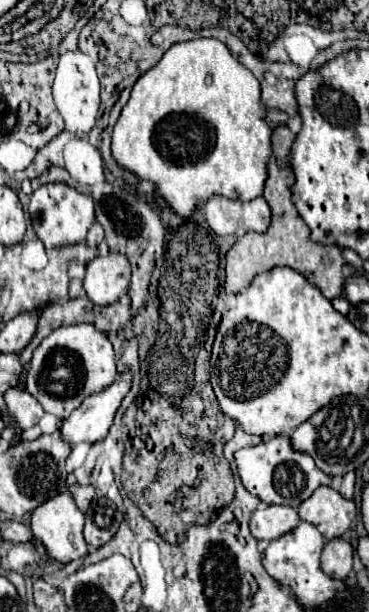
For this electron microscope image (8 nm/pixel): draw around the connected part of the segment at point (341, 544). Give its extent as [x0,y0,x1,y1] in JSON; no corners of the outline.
[321,538,353,580]

